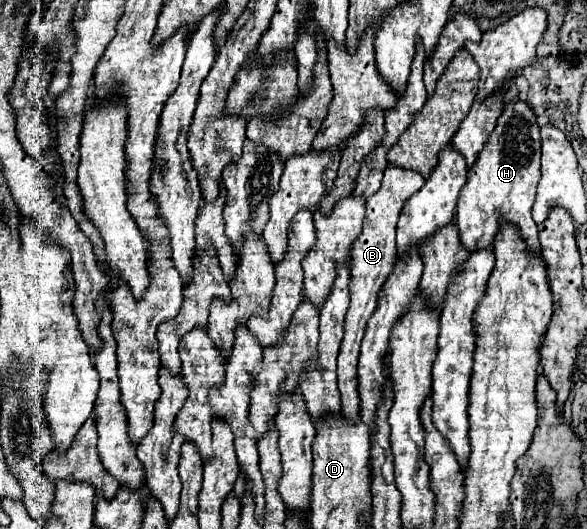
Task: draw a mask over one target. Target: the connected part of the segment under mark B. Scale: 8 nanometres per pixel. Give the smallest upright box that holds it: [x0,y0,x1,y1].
[337,164,425,420]

